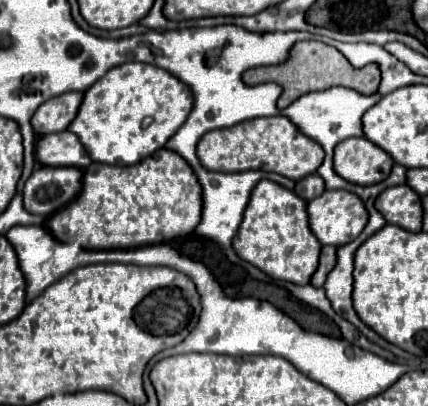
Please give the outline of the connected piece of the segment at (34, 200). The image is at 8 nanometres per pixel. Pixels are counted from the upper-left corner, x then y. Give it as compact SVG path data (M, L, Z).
M36 168L24 186L26 210L48 216L60 210L60 206L68 206L80 194L80 178L82 172L76 168Z

